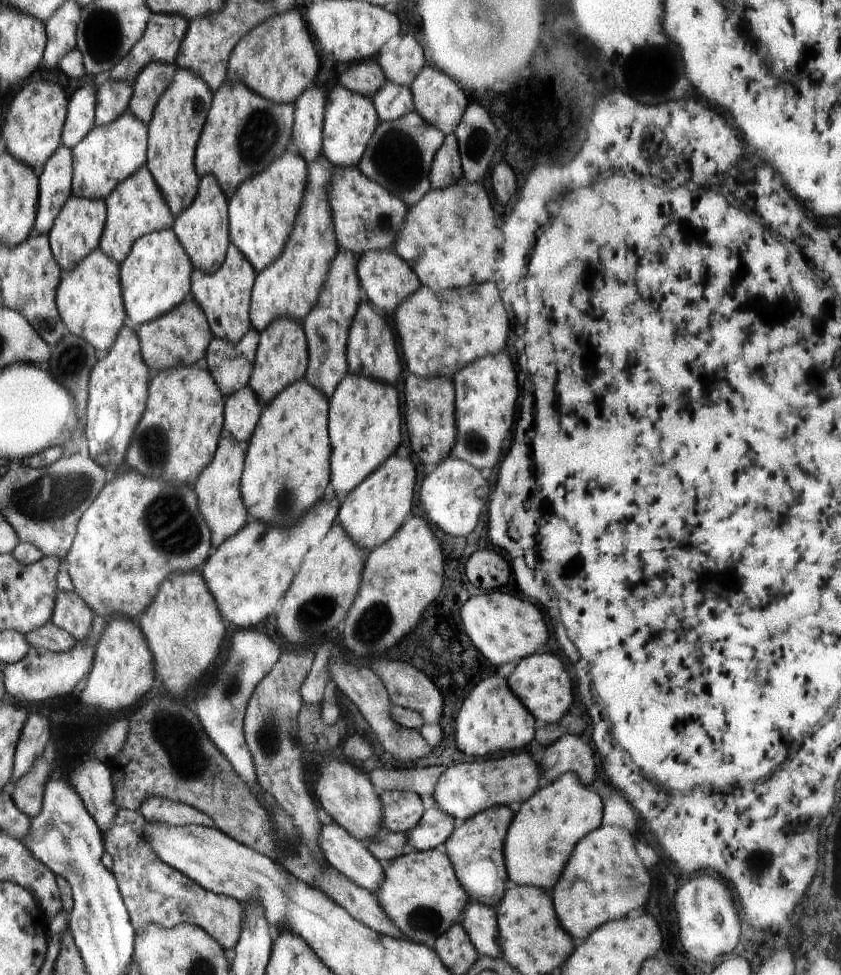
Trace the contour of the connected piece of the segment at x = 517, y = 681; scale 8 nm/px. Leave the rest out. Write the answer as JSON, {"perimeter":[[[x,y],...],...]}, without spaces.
{"perimeter":[[[531,654],[516,663],[514,671],[506,678],[511,691],[532,713],[535,720],[552,724],[558,722],[574,702],[572,678],[554,654]]]}

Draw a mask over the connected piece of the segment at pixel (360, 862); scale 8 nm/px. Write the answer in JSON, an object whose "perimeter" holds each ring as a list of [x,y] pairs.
{"perimeter":[[[324,817],[320,828],[320,850],[328,865],[375,894],[384,876],[380,861],[355,836],[349,835],[335,820]]]}

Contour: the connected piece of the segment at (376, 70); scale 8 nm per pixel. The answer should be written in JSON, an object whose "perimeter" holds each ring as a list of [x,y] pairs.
{"perimeter":[[[370,60],[360,61],[350,66],[340,76],[339,85],[362,96],[372,99],[376,91],[384,84],[386,78],[381,66]]]}

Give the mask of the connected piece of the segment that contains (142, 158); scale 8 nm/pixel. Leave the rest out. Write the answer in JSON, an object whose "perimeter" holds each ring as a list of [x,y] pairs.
{"perimeter":[[[129,111],[106,126],[92,126],[92,130],[72,150],[72,195],[106,200],[140,166],[147,164],[147,125]]]}

